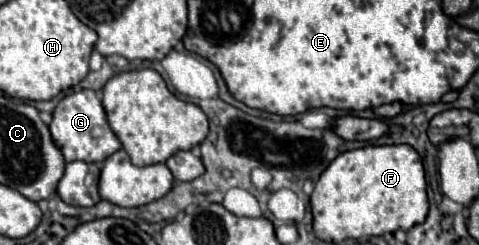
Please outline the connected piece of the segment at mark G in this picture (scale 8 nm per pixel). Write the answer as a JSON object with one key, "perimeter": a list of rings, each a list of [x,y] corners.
{"perimeter":[[[82,89],[65,96],[55,112],[53,112],[53,122],[49,124],[51,138],[59,146],[61,154],[65,156],[65,162],[73,160],[83,160],[83,162],[103,162],[107,156],[117,152],[121,148],[121,142],[113,134],[100,95],[90,89]]]}

